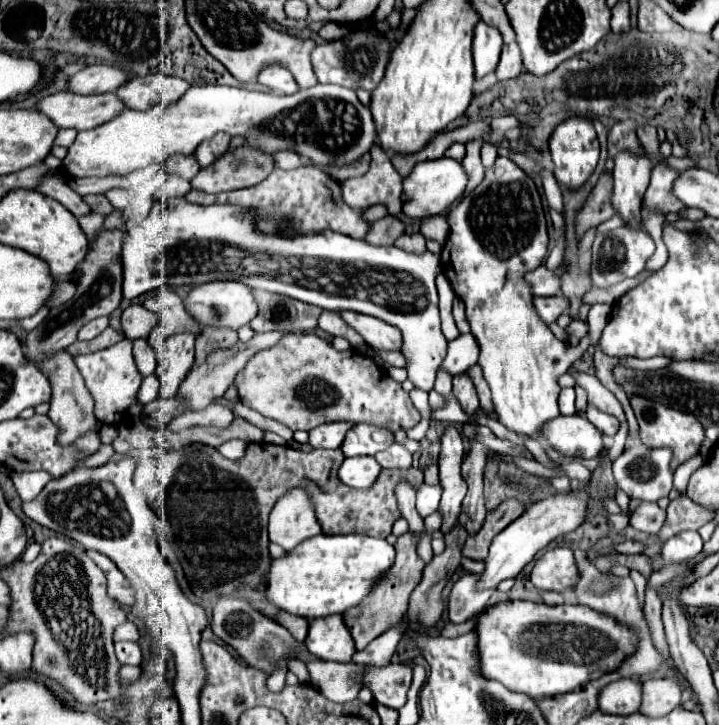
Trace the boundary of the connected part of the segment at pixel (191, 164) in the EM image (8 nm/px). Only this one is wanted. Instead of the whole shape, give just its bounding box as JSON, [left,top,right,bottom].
[165,155,201,181]

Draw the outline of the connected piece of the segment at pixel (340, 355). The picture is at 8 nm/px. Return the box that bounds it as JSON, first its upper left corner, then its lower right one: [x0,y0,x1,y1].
[235,333,421,431]

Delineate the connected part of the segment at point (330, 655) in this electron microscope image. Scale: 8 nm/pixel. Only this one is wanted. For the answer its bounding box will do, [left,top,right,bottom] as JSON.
[305,615,355,663]

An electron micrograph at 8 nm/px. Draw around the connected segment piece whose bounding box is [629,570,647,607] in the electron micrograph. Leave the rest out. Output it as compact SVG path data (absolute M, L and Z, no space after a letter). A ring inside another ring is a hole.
M631 570L629 576L635 583L640 605L641 605L641 607L643 607L644 606L644 597L645 597L645 586L647 584L647 579L644 578L641 574L639 574L639 572L636 570Z

